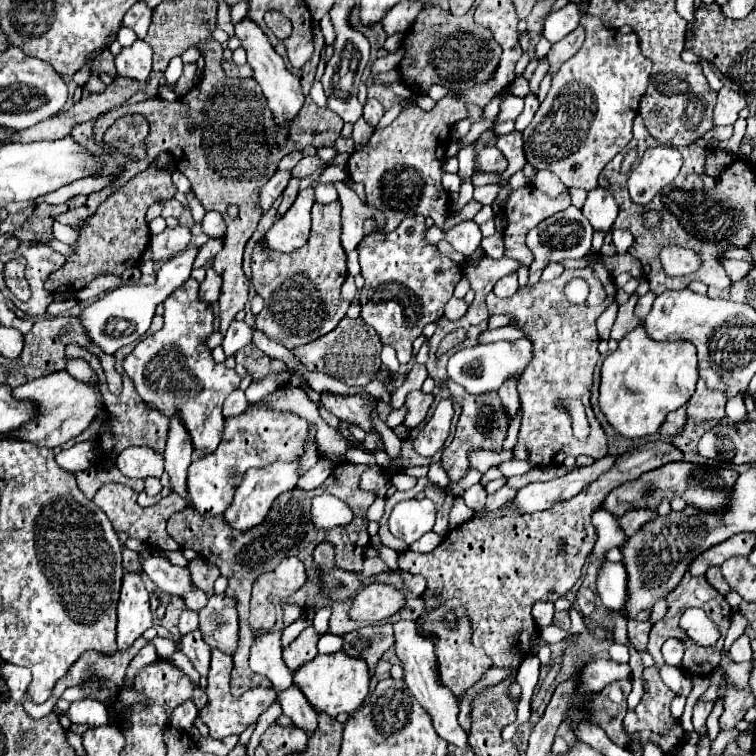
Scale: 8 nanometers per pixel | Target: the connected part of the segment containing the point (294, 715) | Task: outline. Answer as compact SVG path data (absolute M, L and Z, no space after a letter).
M290 686L288 690L284 690L280 694L280 704L282 704L282 714L292 718L294 726L304 730L306 736L314 734L314 730L318 726L316 712L312 710L312 706L308 706L308 700L296 686Z

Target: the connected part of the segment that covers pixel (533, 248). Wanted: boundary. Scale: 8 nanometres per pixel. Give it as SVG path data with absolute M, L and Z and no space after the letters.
M568 206L566 210L542 220L536 228L532 228L526 236L526 244L530 248L530 252L534 254L534 262L530 264L530 282L534 284L538 282L542 270L550 262L562 262L566 259L580 259L584 254L590 252L590 242L592 242L592 226L588 226L588 220L582 216L582 212L576 206Z

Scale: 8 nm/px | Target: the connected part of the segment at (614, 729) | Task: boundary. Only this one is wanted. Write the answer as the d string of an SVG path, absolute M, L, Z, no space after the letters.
M616 680L608 684L600 694L596 694L596 698L588 704L588 714L592 714L592 722L596 722L618 746L626 746L628 742L628 736L622 728L622 720L628 710L626 698L630 690L630 680Z

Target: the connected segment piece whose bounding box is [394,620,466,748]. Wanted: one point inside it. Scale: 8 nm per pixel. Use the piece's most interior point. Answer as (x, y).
(419, 665)

